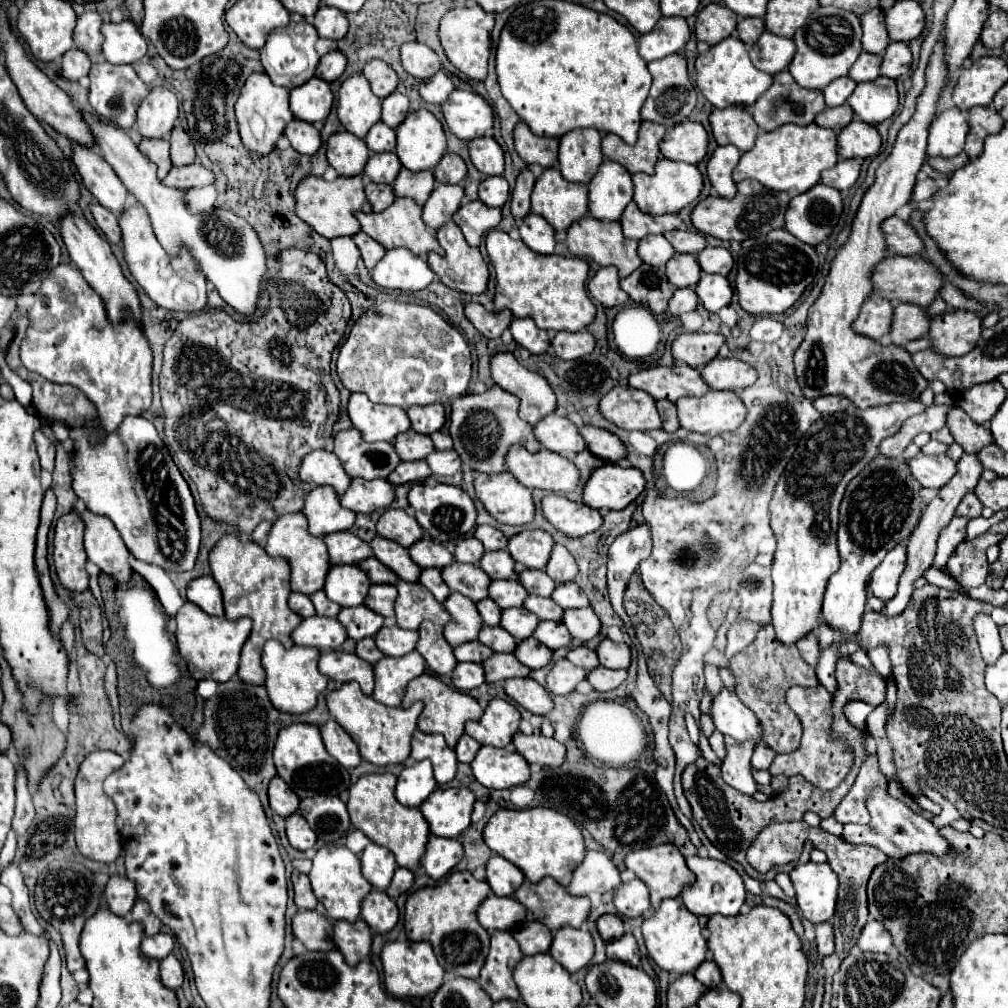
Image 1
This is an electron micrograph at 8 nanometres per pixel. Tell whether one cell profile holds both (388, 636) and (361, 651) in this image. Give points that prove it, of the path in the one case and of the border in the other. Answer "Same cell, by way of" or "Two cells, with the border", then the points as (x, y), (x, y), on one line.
Two cells, with the border (373, 636), (373, 639), (375, 640), (375, 643), (377, 644), (379, 651), (384, 656)

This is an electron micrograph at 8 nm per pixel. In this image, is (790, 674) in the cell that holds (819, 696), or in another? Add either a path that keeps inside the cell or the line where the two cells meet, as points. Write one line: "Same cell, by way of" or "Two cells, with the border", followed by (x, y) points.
Two cells, with the border (798, 747), (803, 734), (803, 726), (795, 712), (786, 704), (786, 694), (794, 686), (814, 687), (818, 684)

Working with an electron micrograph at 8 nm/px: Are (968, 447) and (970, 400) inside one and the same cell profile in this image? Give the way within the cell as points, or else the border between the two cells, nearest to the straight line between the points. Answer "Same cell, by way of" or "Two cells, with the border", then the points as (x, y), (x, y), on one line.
Two cells, with the border (954, 405), (965, 411), (977, 425), (988, 428)

